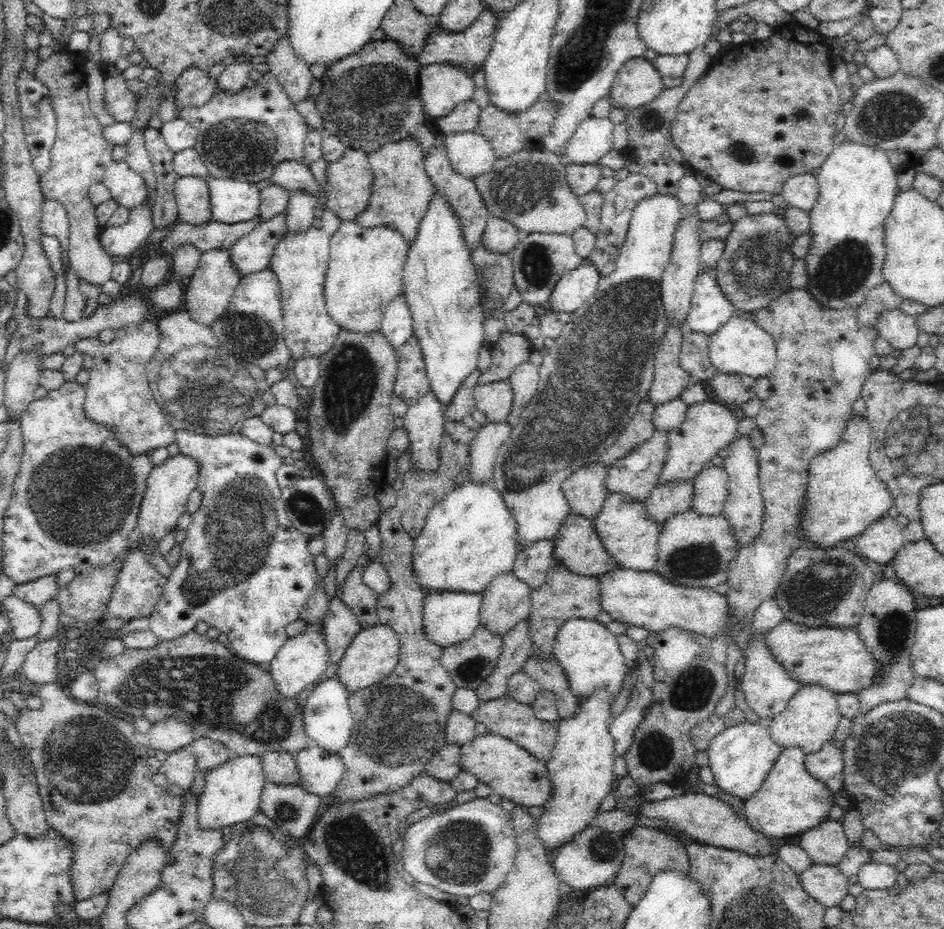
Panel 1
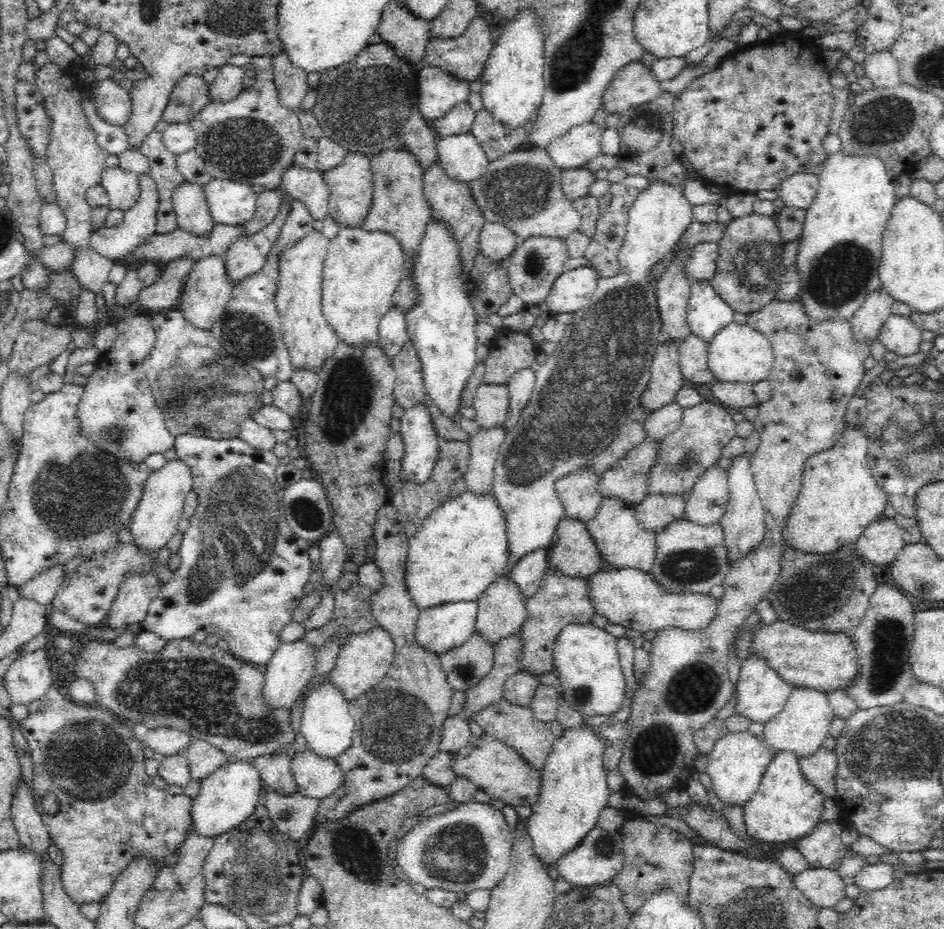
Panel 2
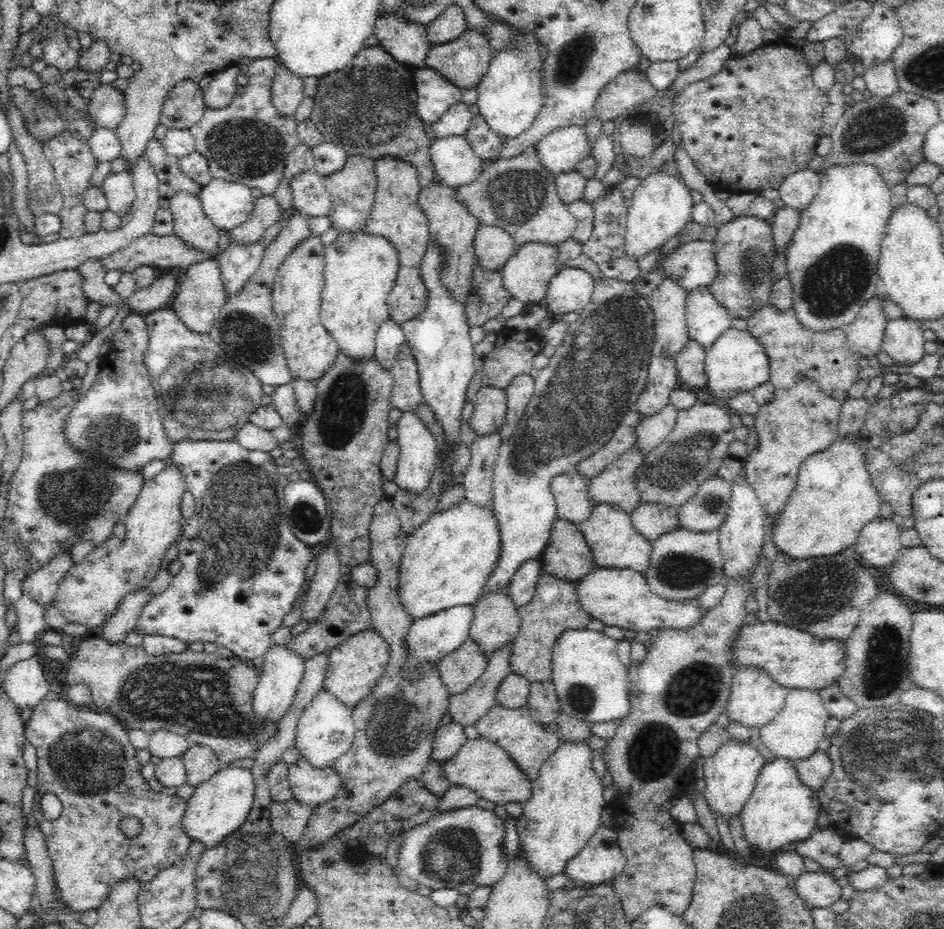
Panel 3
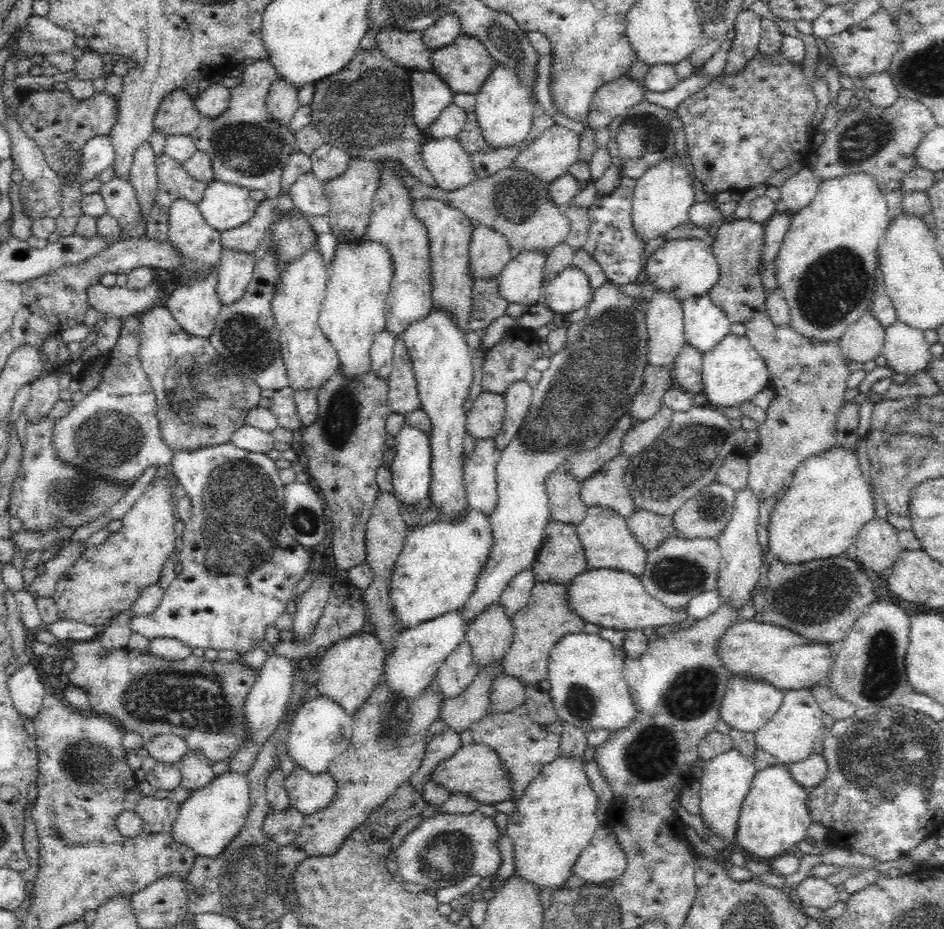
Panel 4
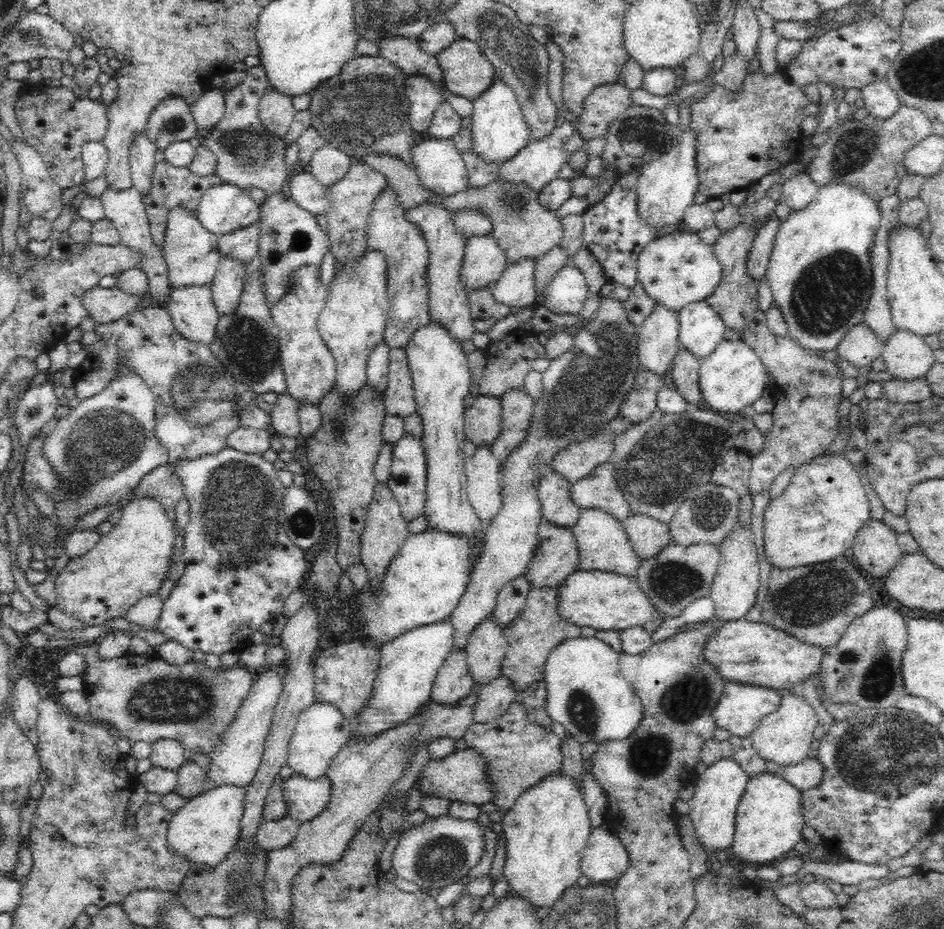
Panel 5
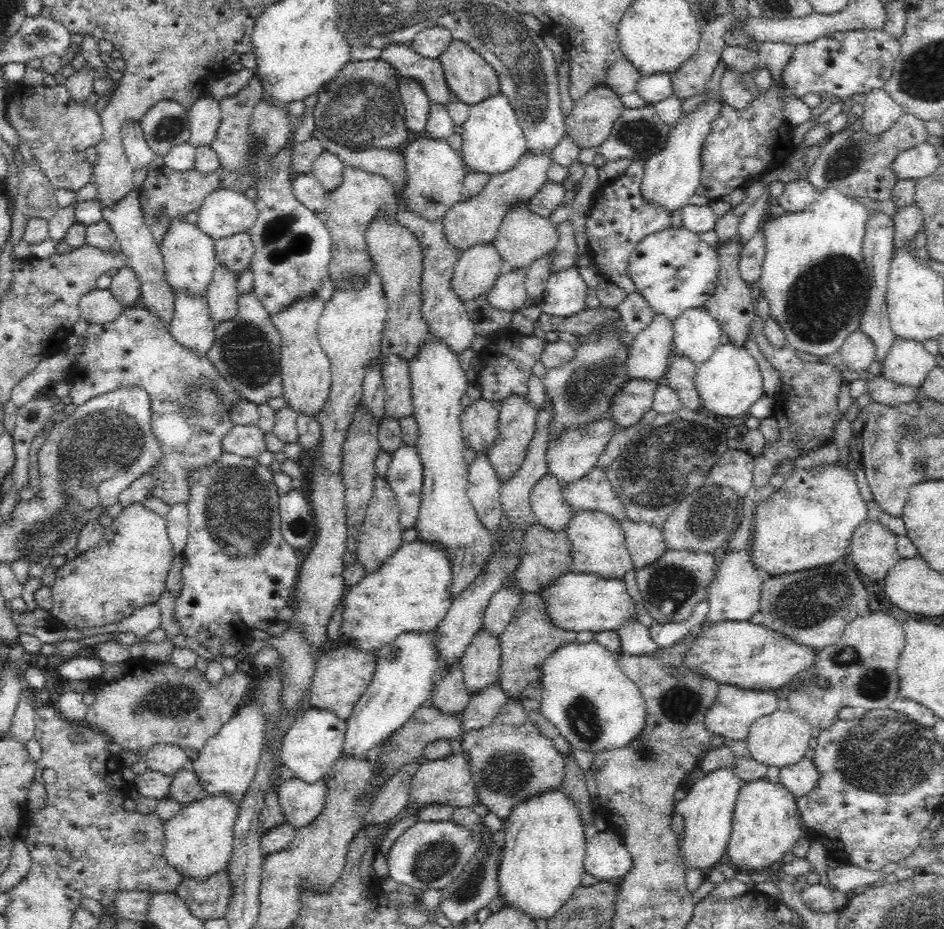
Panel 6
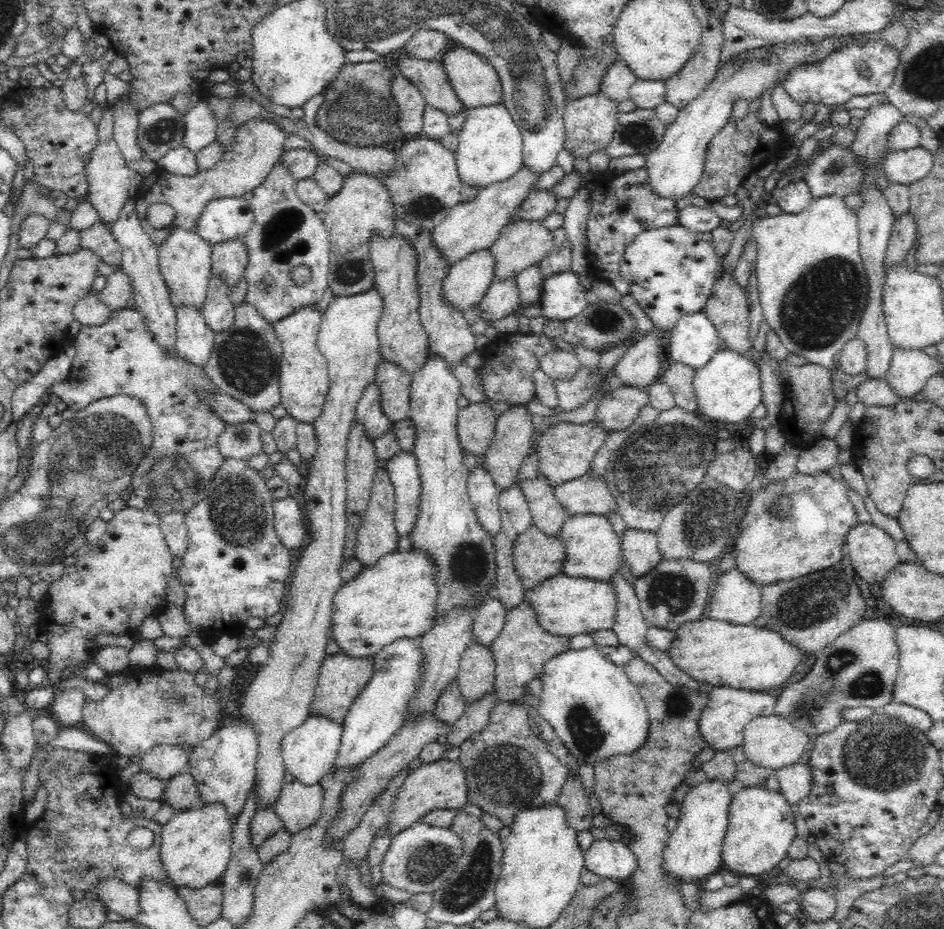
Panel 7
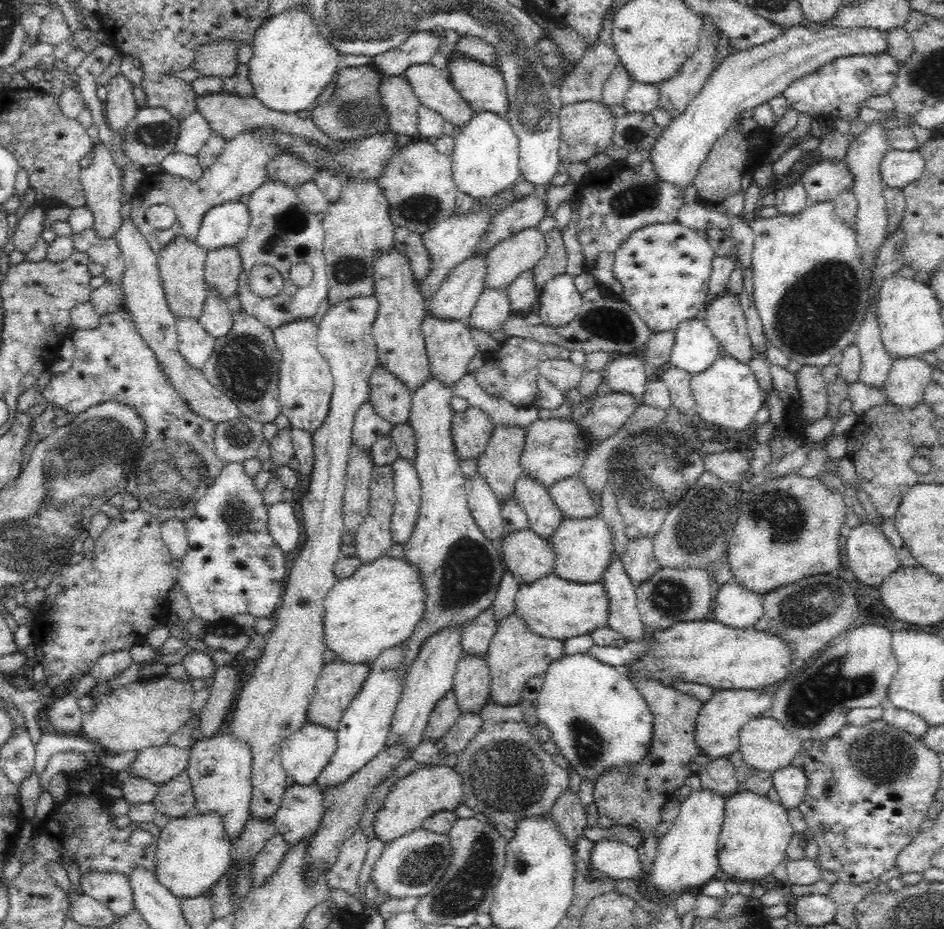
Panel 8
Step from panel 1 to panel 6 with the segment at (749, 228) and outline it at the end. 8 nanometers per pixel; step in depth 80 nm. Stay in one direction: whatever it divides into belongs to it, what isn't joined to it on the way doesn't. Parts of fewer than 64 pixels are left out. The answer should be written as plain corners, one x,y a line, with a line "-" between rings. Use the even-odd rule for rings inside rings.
736,236
731,242
720,243
715,246
720,264
718,284
714,294
708,298
703,307
720,323
722,333
730,337
734,345
744,345
747,342
748,326
757,315
756,305
752,299
753,284
744,282
740,275
740,253
744,245
740,243
740,237

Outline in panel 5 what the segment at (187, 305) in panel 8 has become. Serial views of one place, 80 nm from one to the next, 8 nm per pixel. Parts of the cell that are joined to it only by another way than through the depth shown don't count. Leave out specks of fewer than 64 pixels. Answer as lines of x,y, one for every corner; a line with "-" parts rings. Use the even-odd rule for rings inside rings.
175,207
169,211
166,243
162,248
163,258
168,266
169,285
172,288
203,286
214,280
222,256
218,235
204,229
197,212
184,207

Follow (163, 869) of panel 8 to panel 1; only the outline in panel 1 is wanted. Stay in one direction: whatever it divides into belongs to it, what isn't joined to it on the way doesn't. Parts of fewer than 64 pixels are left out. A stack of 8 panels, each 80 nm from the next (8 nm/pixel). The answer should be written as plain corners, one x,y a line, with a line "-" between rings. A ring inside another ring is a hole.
232,755
221,766
207,771
206,786
199,796
198,821
204,829
224,829
247,822
260,812
261,794
267,782
262,767
262,756

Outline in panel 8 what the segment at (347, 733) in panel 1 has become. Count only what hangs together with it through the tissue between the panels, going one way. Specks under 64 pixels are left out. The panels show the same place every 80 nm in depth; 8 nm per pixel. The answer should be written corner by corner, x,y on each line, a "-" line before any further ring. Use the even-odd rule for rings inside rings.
307,722
301,730
284,738
280,759
286,774
302,786
314,783
338,748
336,731

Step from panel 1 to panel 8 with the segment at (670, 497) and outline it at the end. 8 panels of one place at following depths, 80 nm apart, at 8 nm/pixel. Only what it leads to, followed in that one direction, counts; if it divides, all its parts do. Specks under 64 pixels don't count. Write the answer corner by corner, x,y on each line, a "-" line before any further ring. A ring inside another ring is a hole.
649,536
628,538
625,550
621,551
621,561
635,587
650,578
661,567
654,554
653,538

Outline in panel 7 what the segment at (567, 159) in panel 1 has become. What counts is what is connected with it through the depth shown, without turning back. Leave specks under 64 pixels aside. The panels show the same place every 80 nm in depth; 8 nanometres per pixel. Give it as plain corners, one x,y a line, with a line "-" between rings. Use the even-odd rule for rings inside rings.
522,164
510,178
494,182
480,189
471,202
458,203
448,212
446,219
434,230
434,243
450,265
459,262
476,250
488,249
498,239
500,232
509,224
511,216
522,206
528,195
534,192
534,185
540,174

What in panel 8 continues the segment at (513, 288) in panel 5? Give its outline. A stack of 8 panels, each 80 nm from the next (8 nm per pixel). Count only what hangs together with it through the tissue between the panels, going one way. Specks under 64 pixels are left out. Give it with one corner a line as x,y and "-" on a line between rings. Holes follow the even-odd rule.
486,287
478,297
471,315
465,320
465,322
467,324
469,323
469,326
476,330
500,330
501,325
510,318
510,315
512,315
513,312
507,289
508,288
506,287
502,289
490,289

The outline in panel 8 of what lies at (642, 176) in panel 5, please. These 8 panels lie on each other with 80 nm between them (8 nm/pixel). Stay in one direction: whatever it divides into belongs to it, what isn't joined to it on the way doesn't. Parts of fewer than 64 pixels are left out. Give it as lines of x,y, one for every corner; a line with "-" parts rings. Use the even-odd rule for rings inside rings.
798,24
789,27
770,42
728,55
718,63
701,91
684,108
684,112
674,117
670,126
662,130
656,144
649,151
648,159
652,161
656,178
686,190
692,186
712,144
728,130
738,112
774,98
796,78
822,68
838,56
872,54
882,50
887,50
886,31
862,27
824,27
814,31

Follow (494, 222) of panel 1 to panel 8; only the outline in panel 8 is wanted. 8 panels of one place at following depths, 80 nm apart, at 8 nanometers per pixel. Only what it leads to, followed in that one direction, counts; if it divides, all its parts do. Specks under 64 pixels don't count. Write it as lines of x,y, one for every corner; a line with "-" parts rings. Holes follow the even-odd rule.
474,254
450,270
445,279
427,302
429,312
449,321
465,321
475,307
478,297
486,288
486,276
488,276
488,258
486,255

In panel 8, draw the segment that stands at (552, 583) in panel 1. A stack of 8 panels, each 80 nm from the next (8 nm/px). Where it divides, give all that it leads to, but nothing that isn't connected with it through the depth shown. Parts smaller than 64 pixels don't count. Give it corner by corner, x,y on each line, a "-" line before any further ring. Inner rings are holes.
517,612
499,619
496,634
492,637
485,654
492,676
489,699
501,706
517,705
528,680
536,675
543,675
550,662
560,660
564,656
563,650
564,641
532,632
527,627
527,622

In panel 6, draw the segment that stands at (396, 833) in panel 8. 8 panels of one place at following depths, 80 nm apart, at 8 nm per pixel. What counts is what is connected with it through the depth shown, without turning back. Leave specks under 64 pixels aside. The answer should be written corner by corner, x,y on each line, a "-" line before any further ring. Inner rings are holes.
466,752
452,753
444,759
427,760
414,774
408,799
412,812
408,812
408,815
416,815
422,806
432,802
444,803
454,808
456,806
473,807
475,804
479,804
477,784
474,782
470,768
470,757
466,755

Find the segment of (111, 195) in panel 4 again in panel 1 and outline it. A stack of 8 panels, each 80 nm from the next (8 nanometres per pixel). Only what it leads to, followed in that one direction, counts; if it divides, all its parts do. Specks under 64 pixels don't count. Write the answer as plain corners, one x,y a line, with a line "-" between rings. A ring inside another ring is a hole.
125,159
113,160
107,165
102,181
110,189
114,201
130,210
142,206
148,196
142,175
134,172

